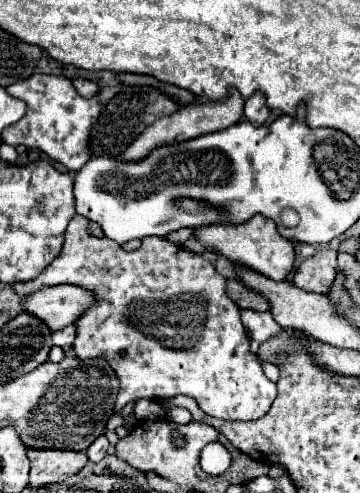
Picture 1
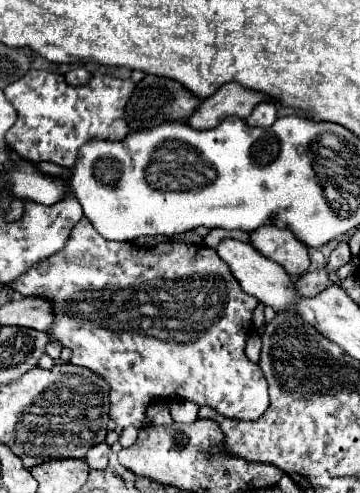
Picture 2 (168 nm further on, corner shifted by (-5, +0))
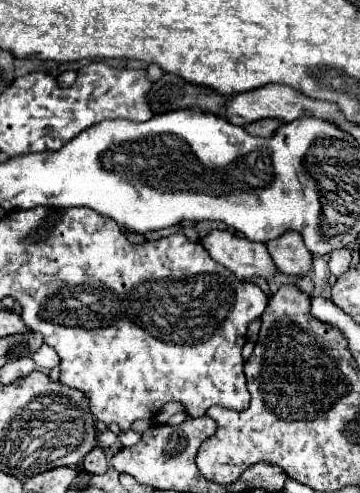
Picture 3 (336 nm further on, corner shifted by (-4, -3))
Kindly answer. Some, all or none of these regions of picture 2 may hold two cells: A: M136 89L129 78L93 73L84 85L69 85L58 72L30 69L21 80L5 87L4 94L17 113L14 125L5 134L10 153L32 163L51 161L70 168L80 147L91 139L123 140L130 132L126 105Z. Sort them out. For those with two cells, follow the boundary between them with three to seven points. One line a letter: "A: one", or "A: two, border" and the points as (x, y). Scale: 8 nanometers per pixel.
A: one

